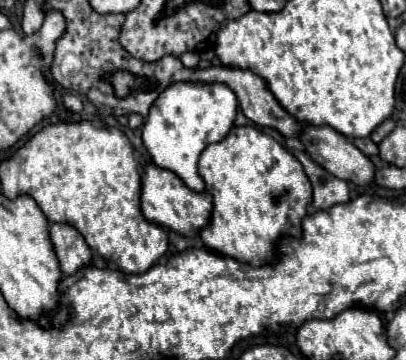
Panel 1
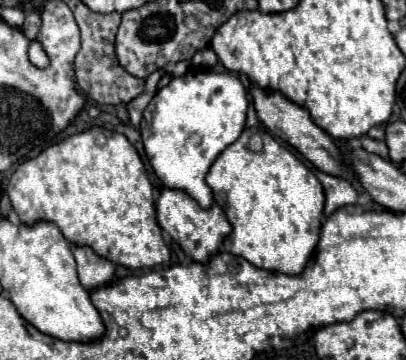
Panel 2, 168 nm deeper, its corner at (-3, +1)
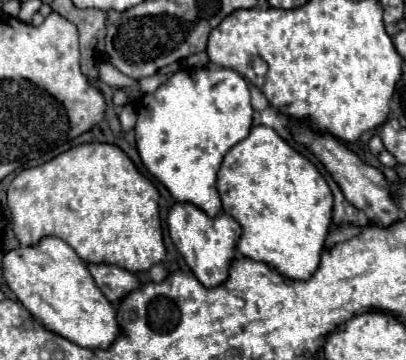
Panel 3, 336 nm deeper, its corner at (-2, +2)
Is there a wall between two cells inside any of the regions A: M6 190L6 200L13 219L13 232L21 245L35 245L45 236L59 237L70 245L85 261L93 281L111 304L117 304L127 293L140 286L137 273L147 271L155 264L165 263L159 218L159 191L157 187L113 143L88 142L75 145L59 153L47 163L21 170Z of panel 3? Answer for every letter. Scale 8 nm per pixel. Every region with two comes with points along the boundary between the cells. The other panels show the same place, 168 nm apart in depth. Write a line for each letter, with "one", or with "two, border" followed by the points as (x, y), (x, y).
A: two, border (86, 264), (88, 262), (116, 264), (135, 274)

